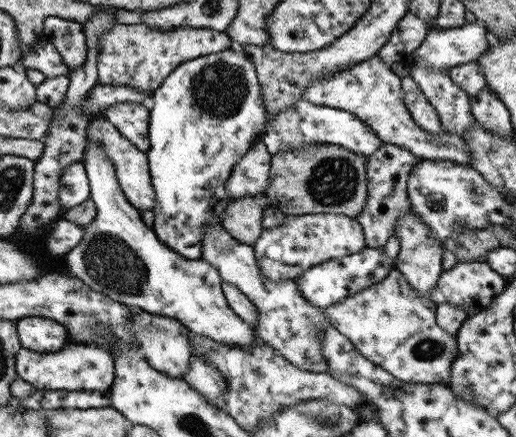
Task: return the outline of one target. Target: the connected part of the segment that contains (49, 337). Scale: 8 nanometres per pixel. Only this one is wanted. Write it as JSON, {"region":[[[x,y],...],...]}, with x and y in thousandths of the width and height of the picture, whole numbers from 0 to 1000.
{"region":[[[52,723],[31,732],[45,796],[83,812],[110,808],[130,789],[126,744],[87,723]]]}

